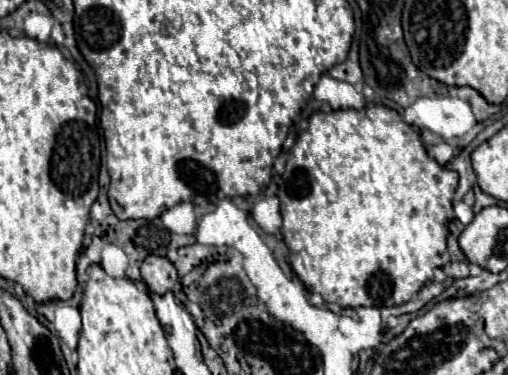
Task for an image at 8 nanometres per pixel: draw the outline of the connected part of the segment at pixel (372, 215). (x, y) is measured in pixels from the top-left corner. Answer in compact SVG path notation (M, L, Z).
M368 103L364 109L348 109L348 111L330 111L330 113L314 113L308 121L308 129L300 133L294 147L288 153L286 171L284 171L284 191L278 193L280 197L280 213L282 213L282 237L288 247L288 263L292 265L294 273L300 277L304 287L310 293L320 293L326 303L336 303L340 307L392 307L410 301L420 287L434 277L434 269L442 267L442 253L446 251L446 237L448 237L448 223L454 217L452 211L452 197L458 185L458 173L438 165L424 149L420 133L406 125L402 117L384 105Z

